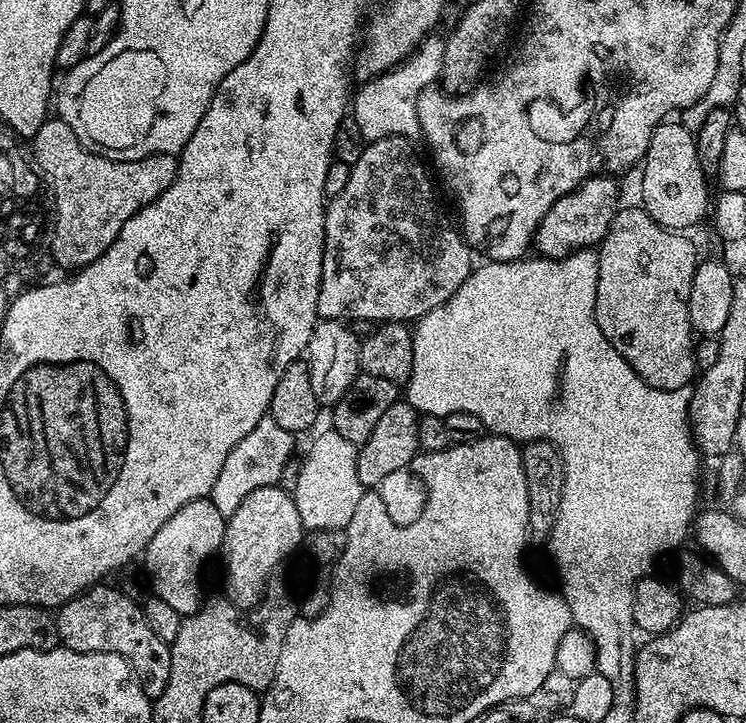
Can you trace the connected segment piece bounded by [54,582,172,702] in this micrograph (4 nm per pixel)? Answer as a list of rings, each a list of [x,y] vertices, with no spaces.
[[[97,582],[73,600],[59,605],[54,619],[63,647],[79,652],[118,654],[132,667],[142,690],[153,702],[160,697],[162,690],[166,690],[166,682],[170,682],[172,649],[154,634],[154,630],[150,630],[143,607],[119,587],[112,585],[111,588],[108,582]]]

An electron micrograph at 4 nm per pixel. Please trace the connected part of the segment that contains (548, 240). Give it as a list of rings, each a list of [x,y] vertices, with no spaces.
[[[608,174],[589,176],[570,194],[558,198],[542,218],[534,237],[534,248],[544,258],[559,258],[570,252],[592,250],[610,230],[612,220],[621,207],[620,188]]]

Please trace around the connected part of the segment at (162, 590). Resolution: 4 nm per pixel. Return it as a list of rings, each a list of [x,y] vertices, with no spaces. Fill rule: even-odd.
[[[210,498],[202,500],[191,500],[170,522],[162,525],[162,530],[150,538],[147,548],[142,553],[142,561],[148,567],[148,576],[152,579],[151,591],[158,597],[164,599],[174,610],[178,610],[180,616],[194,614],[200,608],[202,595],[200,596],[200,571],[208,559],[215,557],[220,550],[220,543],[224,541],[224,525],[226,518],[218,514],[218,506]]]

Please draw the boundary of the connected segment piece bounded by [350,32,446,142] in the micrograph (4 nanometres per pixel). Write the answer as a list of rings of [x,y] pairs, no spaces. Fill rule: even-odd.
[[[432,33],[403,64],[367,79],[358,94],[353,95],[350,116],[358,123],[358,130],[362,131],[366,142],[398,136],[413,139],[419,135],[417,99],[424,87],[435,85],[443,75],[445,42],[446,38],[441,33]]]

